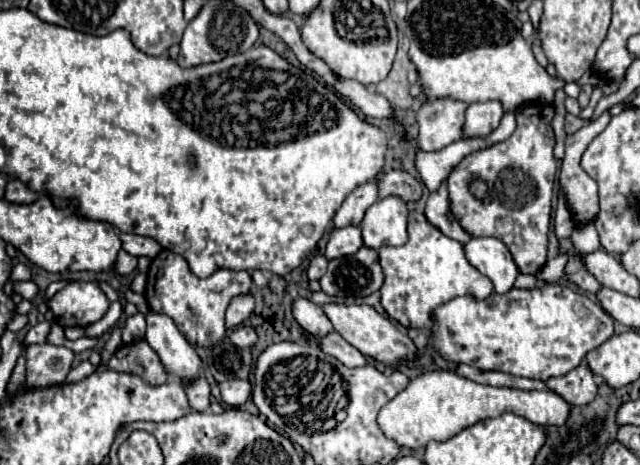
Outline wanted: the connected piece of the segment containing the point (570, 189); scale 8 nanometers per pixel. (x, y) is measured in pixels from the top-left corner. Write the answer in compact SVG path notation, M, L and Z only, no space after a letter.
M605 111L597 121L591 123L591 131L577 131L573 135L567 135L567 141L565 141L565 157L563 157L563 165L561 165L561 173L559 173L559 187L561 187L561 193L565 197L565 203L573 215L573 221L577 227L583 227L587 223L591 223L597 213L599 213L599 197L597 197L597 183L581 169L579 165L579 159L583 155L583 151L587 149L587 145L607 127L611 115L609 111Z

